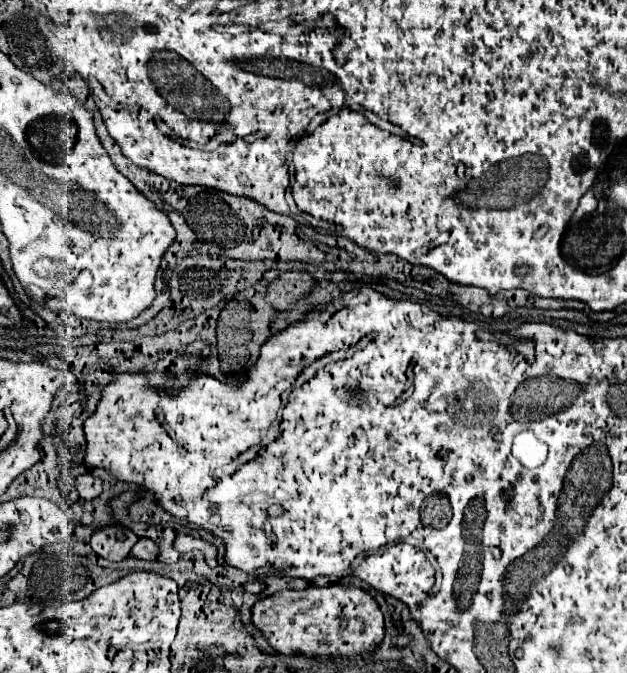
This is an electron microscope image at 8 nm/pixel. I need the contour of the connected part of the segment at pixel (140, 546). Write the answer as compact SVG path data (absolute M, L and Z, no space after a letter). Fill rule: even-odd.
M140 538L138 544L132 548L132 556L134 558L140 558L140 560L156 560L158 552L156 552L156 546L154 546L152 540Z

